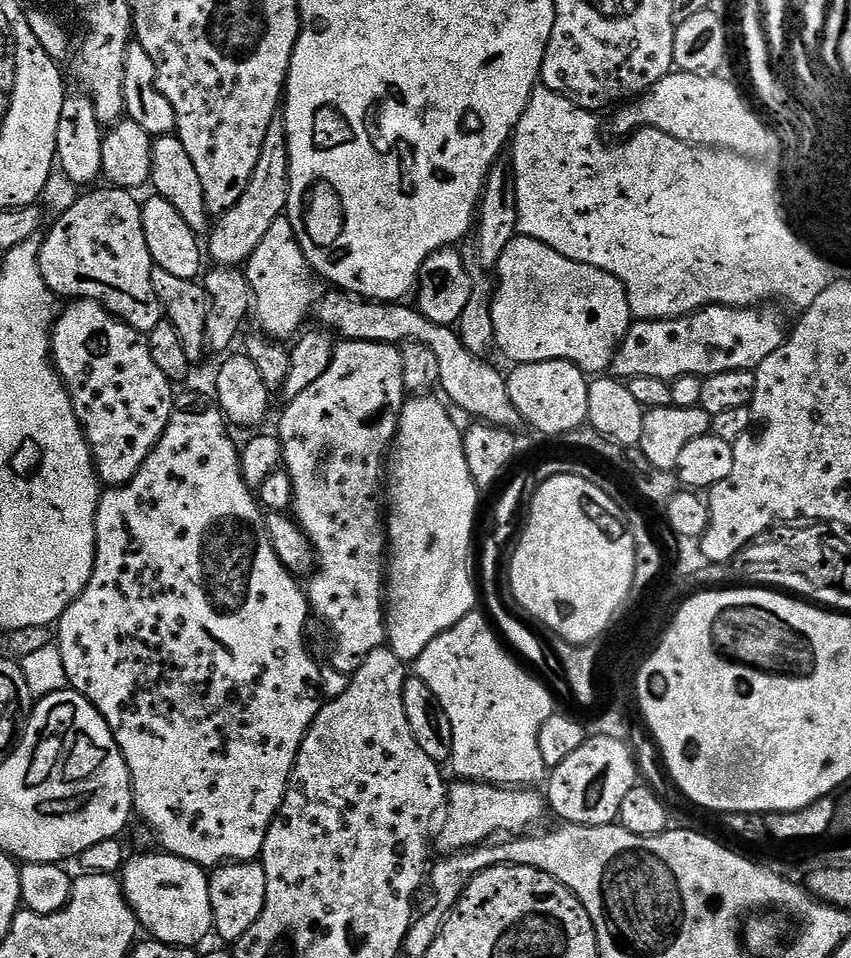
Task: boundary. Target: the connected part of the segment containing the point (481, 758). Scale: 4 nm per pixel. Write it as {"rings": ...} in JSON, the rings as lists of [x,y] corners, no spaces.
{"rings":[[[473,610],[453,628],[438,634],[438,638],[434,638],[434,642],[430,642],[426,650],[422,650],[420,657],[414,661],[414,675],[426,682],[430,690],[434,690],[434,698],[438,698],[442,710],[446,710],[446,718],[450,718],[450,767],[457,772],[460,780],[475,780],[481,784],[509,788],[536,786],[536,783],[540,779],[541,783],[546,776],[542,752],[538,750],[538,730],[542,728],[542,722],[546,722],[546,718],[554,714],[552,696],[527,667],[519,668],[515,664],[517,661],[508,660],[507,655],[509,656],[509,653],[487,615],[483,611]]]}

